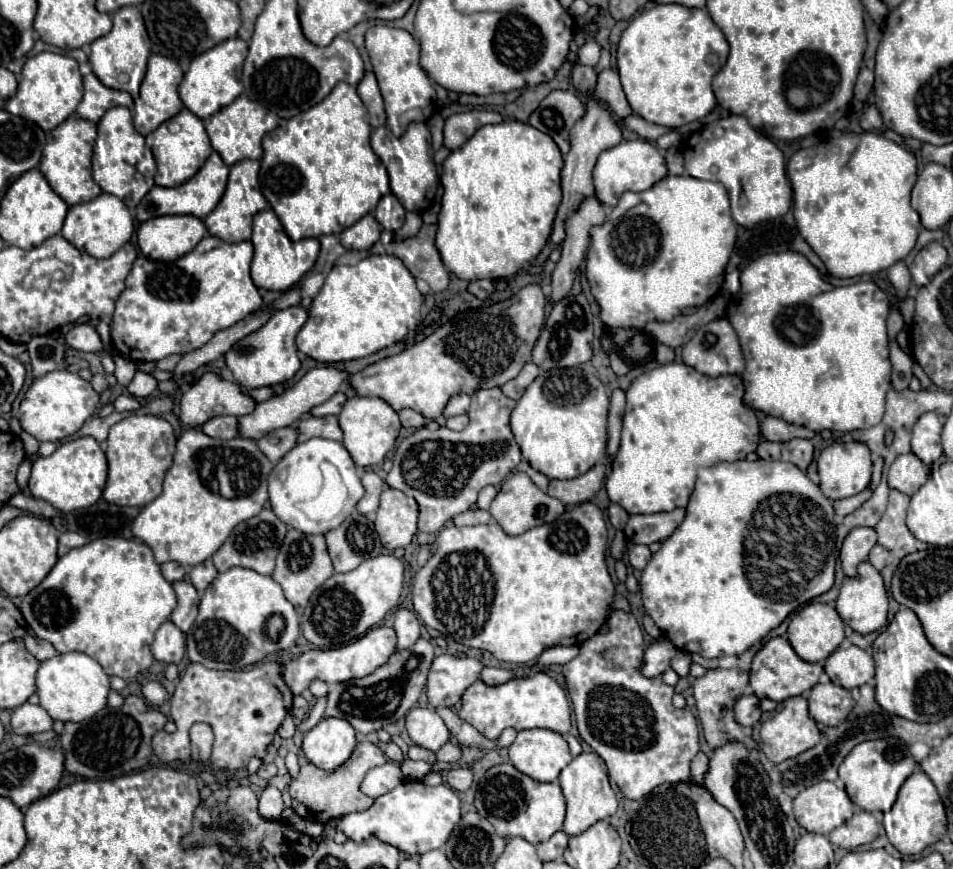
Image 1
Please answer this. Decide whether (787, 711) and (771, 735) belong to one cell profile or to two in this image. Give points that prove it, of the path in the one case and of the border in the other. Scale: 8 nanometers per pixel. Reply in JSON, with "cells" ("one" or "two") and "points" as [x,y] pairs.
{"cells":"one","points":[[781,725]]}

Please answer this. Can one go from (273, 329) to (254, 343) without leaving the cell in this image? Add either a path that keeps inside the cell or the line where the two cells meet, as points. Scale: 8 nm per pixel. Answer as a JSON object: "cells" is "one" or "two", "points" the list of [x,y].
{"cells":"one","points":[[263,338]]}

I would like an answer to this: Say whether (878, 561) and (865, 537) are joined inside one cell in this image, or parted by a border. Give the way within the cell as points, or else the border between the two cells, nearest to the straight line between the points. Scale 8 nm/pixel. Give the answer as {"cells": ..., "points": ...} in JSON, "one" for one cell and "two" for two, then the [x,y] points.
{"cells":"two","points":[[867,561],[867,559],[869,558],[869,553],[872,551],[872,548],[874,548],[874,546],[877,543]]}

